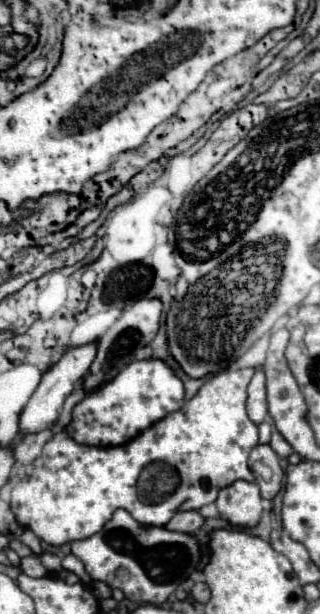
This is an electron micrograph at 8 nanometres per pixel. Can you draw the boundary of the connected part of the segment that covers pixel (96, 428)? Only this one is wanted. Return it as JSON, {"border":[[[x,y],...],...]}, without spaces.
{"border":[[[144,360],[128,364],[110,384],[98,388],[72,412],[72,422],[66,432],[80,444],[90,446],[120,446],[130,442],[136,434],[158,422],[184,404],[184,386],[162,360]]]}

